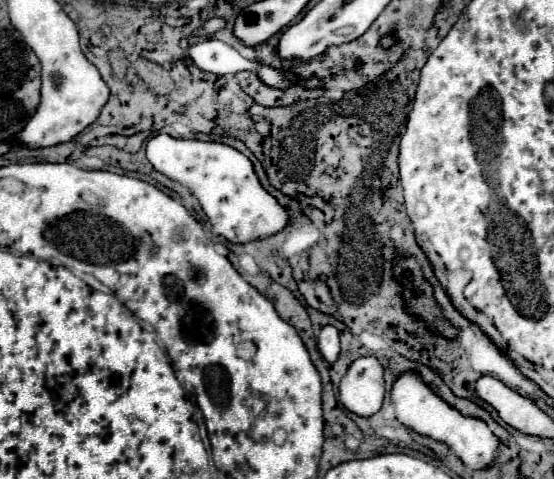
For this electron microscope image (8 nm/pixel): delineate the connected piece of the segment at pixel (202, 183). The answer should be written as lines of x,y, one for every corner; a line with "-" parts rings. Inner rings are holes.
158,134
146,142
146,156
158,172
178,180
194,192
214,232
222,234
228,242
238,244
266,238
282,230
288,222
286,210
260,186
252,162
226,144
176,140
166,134

